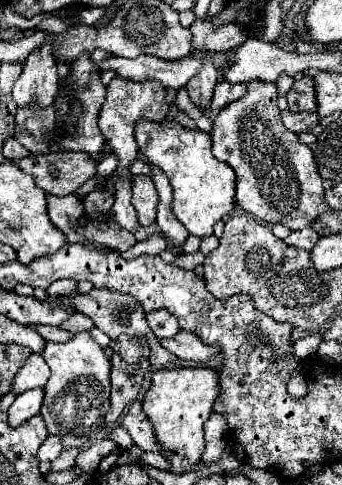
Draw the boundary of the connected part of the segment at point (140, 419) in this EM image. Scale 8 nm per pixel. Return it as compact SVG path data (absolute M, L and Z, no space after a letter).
M138 401L132 403L132 407L128 409L128 413L122 419L122 427L128 429L130 437L134 439L134 443L138 447L142 447L144 451L152 451L152 453L162 453L162 447L156 443L156 435L154 435L154 427L150 423L150 419L144 415L142 405Z

